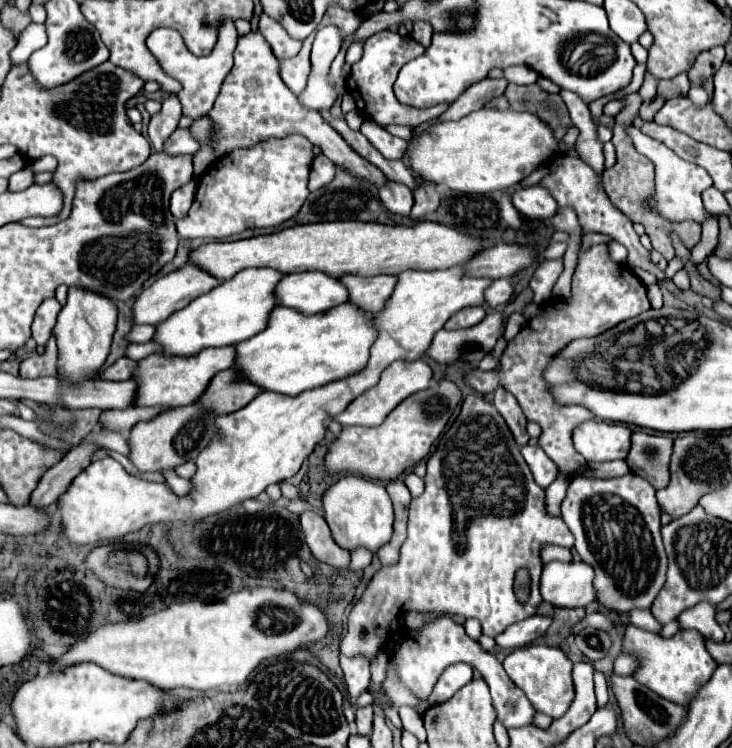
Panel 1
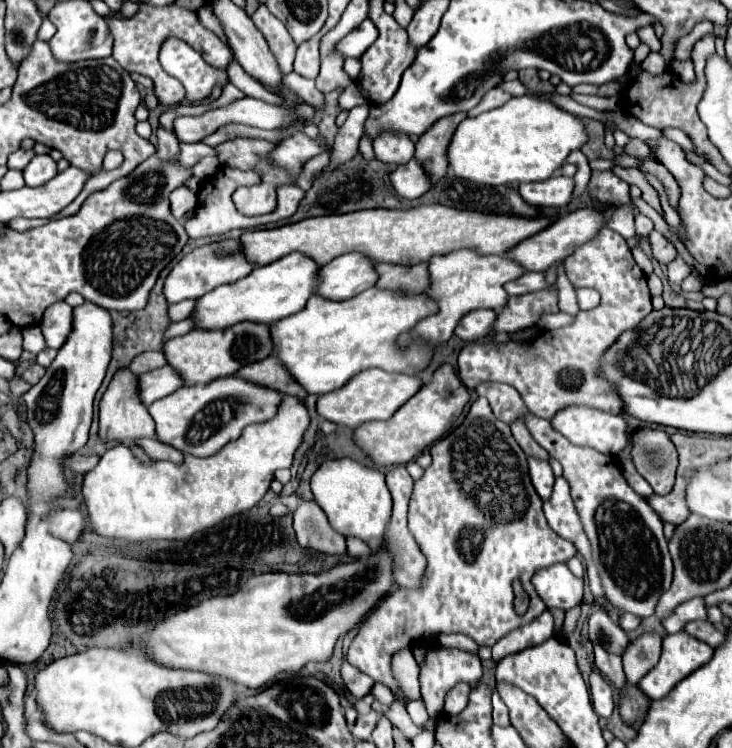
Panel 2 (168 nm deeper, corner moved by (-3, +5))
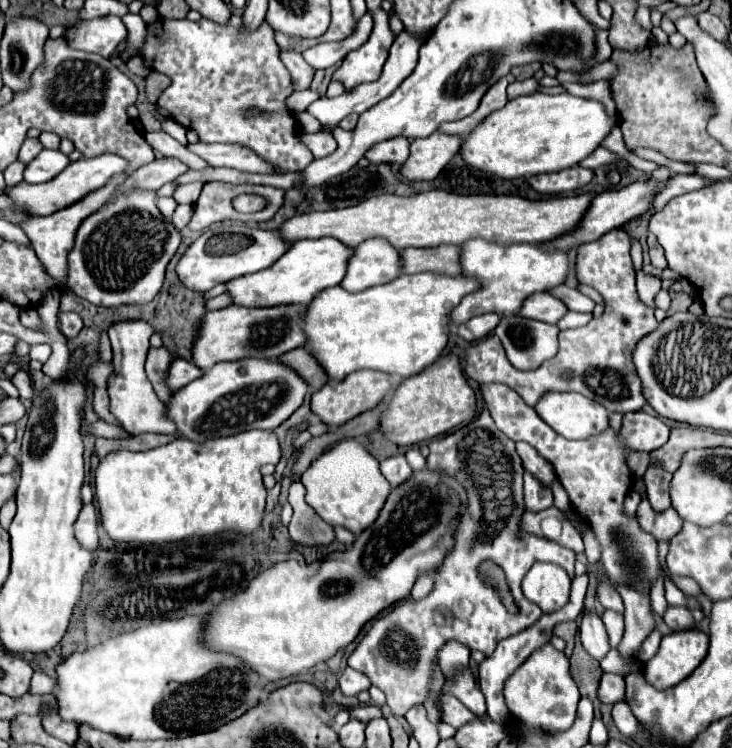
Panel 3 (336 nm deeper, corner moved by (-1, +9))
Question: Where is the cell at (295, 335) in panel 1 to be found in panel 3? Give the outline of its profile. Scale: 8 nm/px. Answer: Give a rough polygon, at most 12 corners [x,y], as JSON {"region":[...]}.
{"region":[[401,274],[307,306],[307,350],[331,380],[411,378],[447,344],[479,284]]}

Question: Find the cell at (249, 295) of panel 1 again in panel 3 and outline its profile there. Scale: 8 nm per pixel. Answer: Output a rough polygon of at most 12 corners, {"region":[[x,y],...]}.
{"region":[[299,240],[273,266],[227,282],[239,306],[309,304],[353,248]]}

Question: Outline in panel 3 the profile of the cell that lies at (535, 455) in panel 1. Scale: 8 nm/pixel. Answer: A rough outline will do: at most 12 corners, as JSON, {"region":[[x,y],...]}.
{"region":[[525,474],[525,504],[531,512],[553,506],[551,490]]}

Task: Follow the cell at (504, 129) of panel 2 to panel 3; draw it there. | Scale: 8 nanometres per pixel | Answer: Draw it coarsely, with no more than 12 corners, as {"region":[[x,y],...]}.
{"region":[[531,94],[461,142],[505,180],[559,172],[615,126],[603,104]]}

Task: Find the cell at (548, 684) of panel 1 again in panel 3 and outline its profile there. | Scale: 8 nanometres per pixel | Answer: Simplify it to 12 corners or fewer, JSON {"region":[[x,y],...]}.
{"region":[[531,654],[503,692],[519,722],[569,730],[581,692],[569,658]]}

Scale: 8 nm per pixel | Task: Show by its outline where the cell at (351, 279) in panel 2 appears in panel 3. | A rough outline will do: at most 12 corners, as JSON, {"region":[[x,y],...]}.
{"region":[[383,238],[353,250],[341,288],[363,292],[399,276],[399,250]]}

